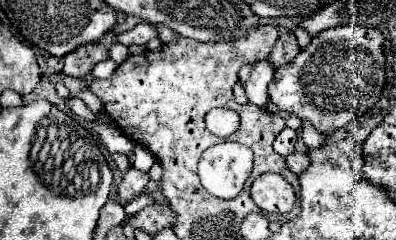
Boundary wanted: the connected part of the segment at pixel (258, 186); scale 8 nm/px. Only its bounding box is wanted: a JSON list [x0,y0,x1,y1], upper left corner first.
[253,174,295,214]

